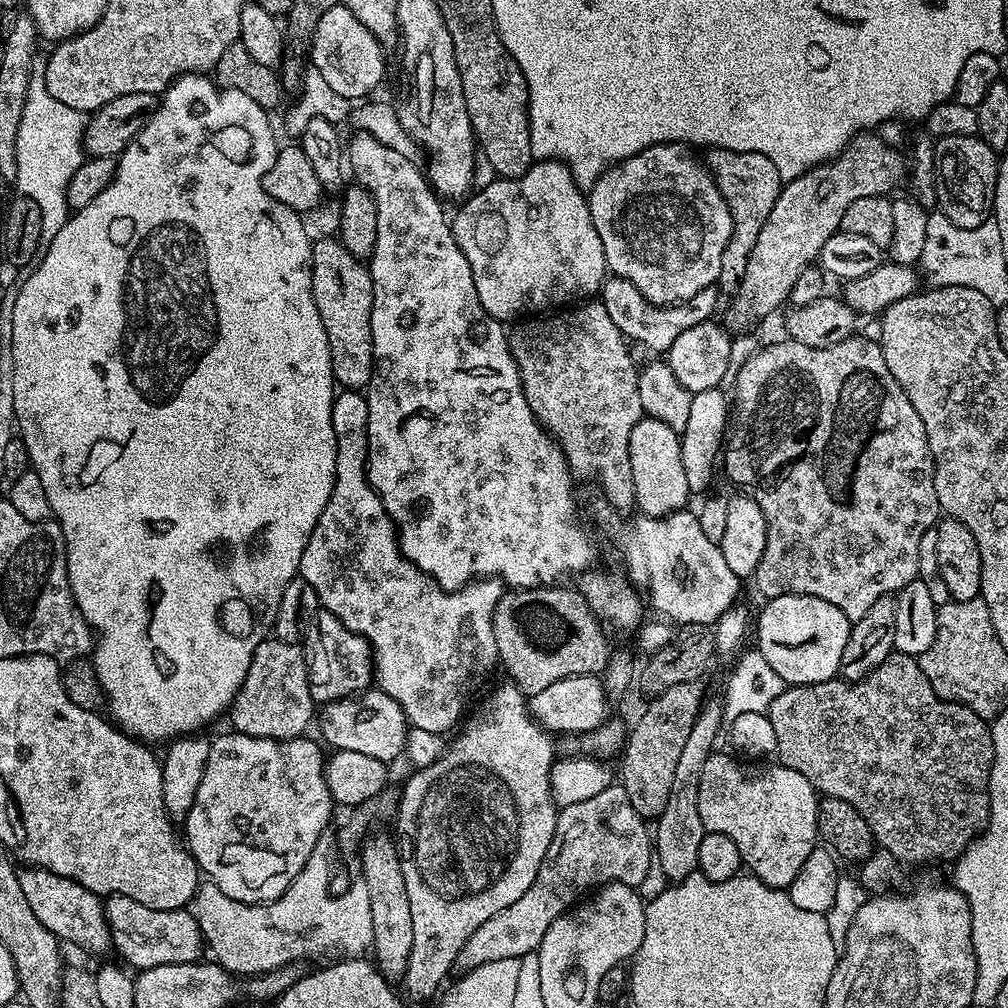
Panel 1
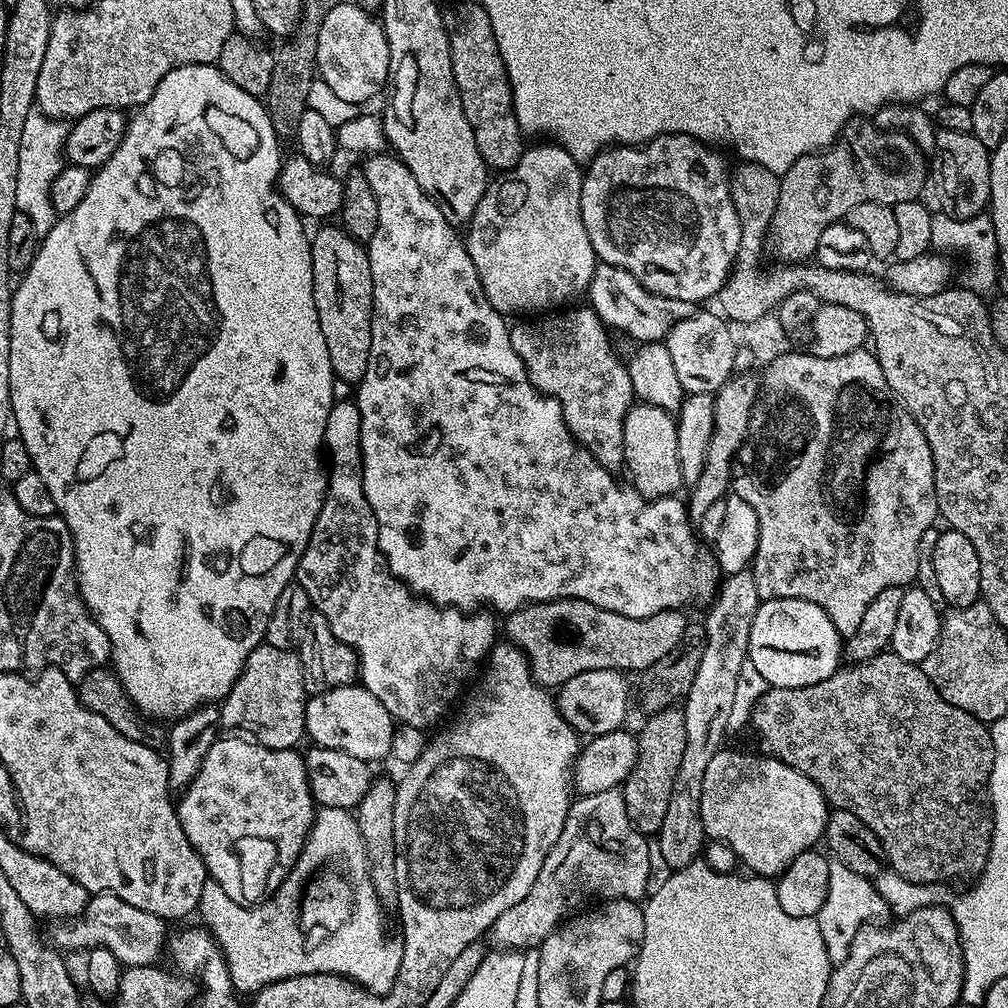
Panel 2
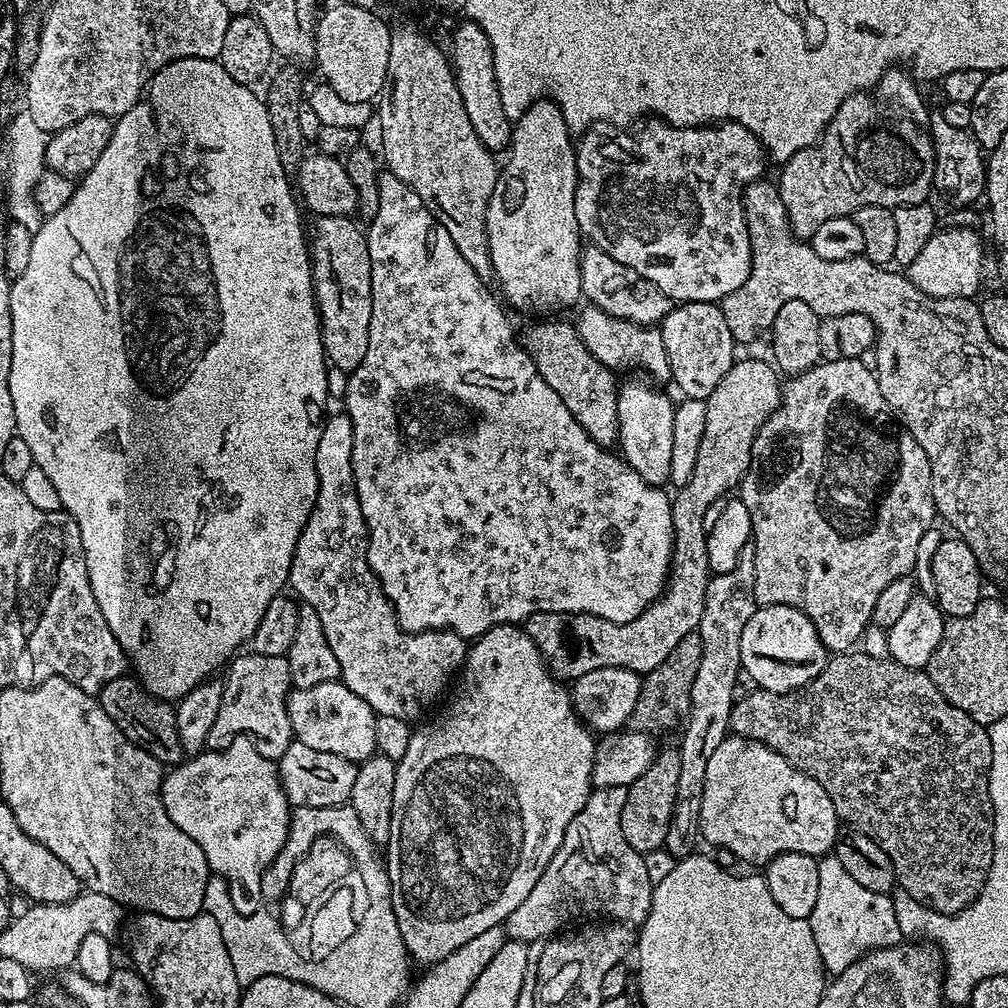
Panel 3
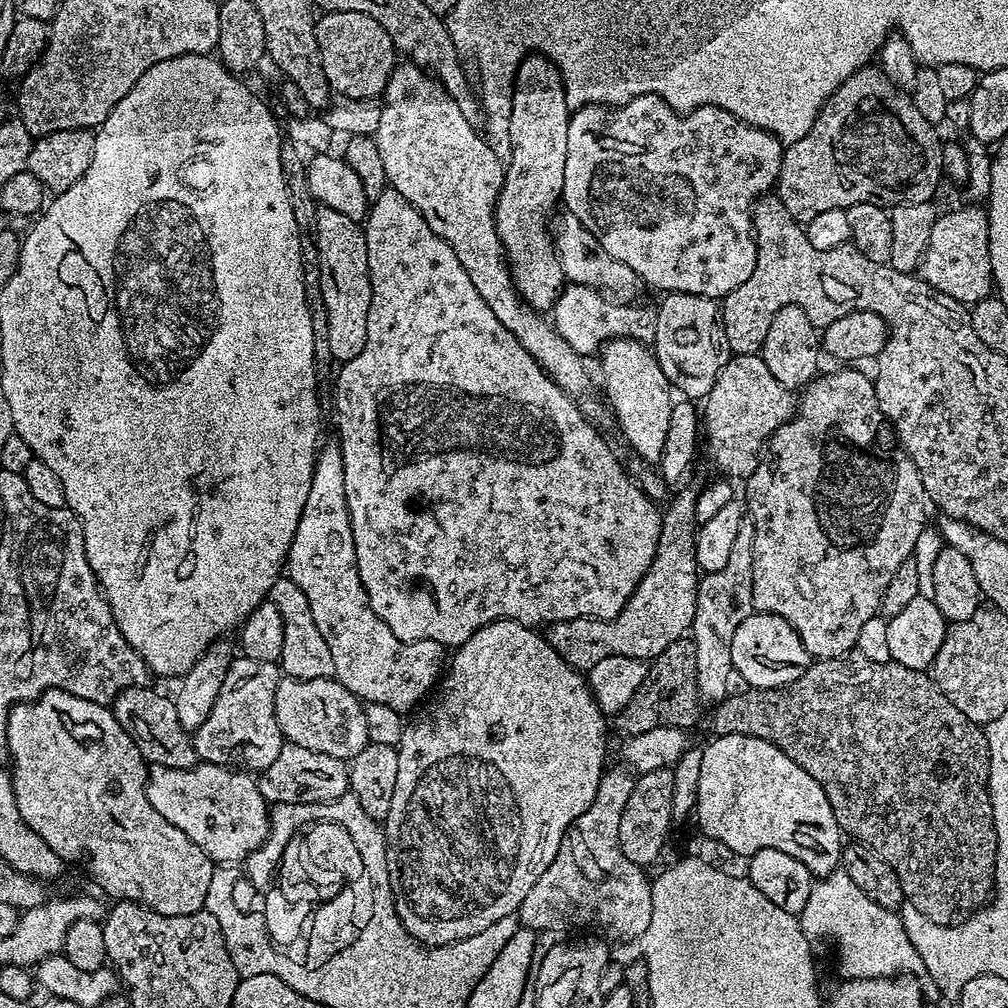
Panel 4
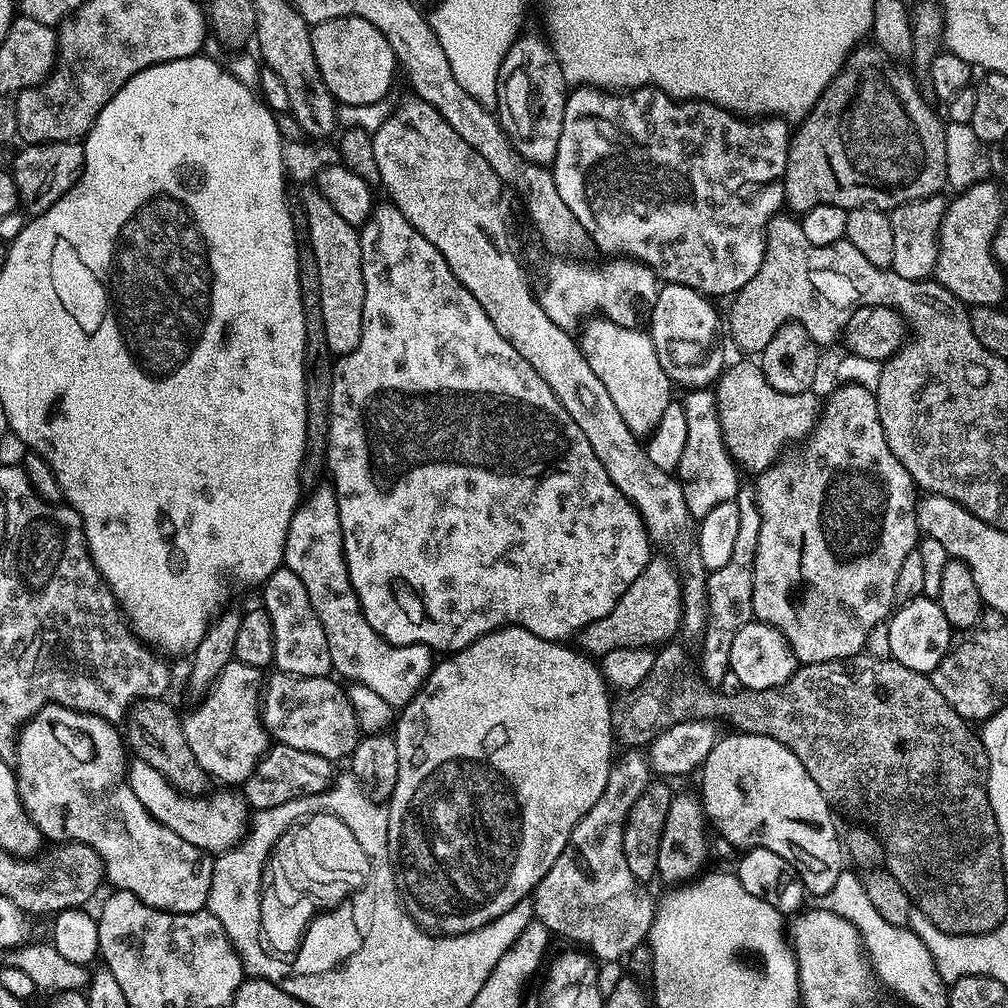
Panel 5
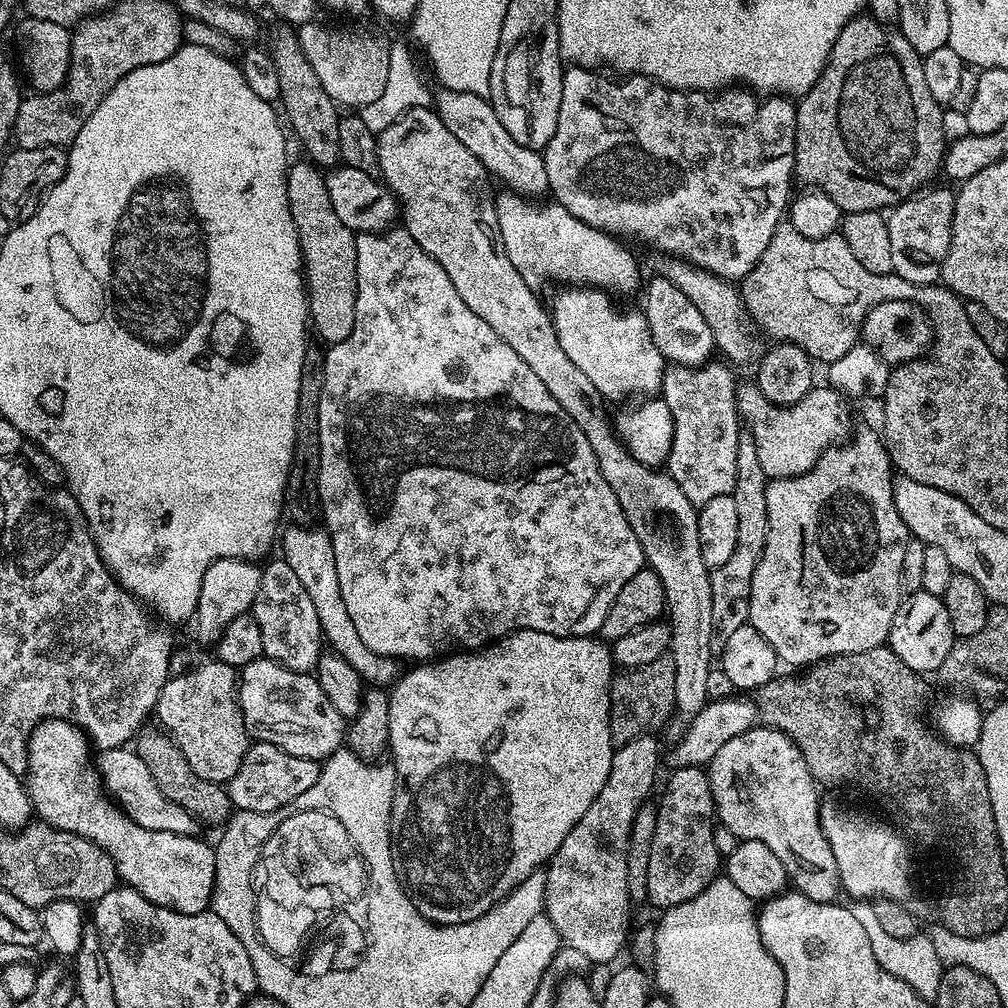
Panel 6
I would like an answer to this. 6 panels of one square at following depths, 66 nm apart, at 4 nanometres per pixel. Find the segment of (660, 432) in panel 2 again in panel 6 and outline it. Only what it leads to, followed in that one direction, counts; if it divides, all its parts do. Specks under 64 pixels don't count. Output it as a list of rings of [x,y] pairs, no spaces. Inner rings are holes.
[[[568,286],[556,296],[556,301],[550,304],[550,317],[552,319],[552,325],[556,331],[556,337],[558,342],[562,346],[562,350],[566,350],[566,358],[570,358],[574,362],[574,366],[578,366],[578,370],[582,370],[582,374],[586,374],[586,378],[590,378],[590,382],[594,382],[597,393],[601,397],[604,396],[628,396],[633,392],[634,395],[640,396],[636,398],[652,398],[661,391],[661,384],[663,382],[664,371],[666,369],[666,361],[662,353],[658,350],[658,346],[654,346],[652,341],[652,335],[650,334],[650,326],[648,320],[644,316],[643,311],[636,310],[636,312],[623,312],[622,309],[616,308],[616,304],[609,293],[591,286]]]

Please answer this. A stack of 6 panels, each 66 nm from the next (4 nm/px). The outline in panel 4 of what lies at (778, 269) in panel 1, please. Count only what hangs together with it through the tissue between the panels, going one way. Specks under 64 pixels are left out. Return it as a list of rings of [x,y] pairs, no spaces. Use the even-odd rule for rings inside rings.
[[[879,66],[859,68],[842,82],[842,86],[838,86],[838,90],[834,90],[834,94],[830,94],[806,138],[798,138],[798,142],[785,147],[775,191],[786,210],[801,222],[814,219],[822,214],[822,210],[846,210],[862,202],[885,206],[929,202],[939,190],[944,176],[943,150],[946,144],[944,140],[940,141],[936,132],[937,125],[922,118],[911,95],[901,85],[888,80]]]

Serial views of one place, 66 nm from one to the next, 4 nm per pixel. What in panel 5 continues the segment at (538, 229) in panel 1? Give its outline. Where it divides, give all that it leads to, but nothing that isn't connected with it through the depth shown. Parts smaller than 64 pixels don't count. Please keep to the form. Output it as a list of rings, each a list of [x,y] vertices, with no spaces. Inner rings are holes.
[[[517,35],[508,52],[504,56],[504,61],[500,67],[500,73],[496,79],[496,103],[498,109],[498,119],[504,132],[510,138],[510,142],[531,164],[540,164],[543,166],[551,165],[556,157],[558,150],[558,138],[562,136],[562,118],[566,110],[568,101],[569,85],[562,74],[562,66],[554,54],[551,43],[543,35],[524,36]]]

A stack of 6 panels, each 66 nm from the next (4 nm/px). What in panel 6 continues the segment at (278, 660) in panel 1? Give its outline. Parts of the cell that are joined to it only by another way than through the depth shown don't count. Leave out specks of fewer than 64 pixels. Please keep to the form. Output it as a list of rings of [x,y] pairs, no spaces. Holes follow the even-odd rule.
[[[215,658],[209,664],[189,667],[188,671],[173,675],[162,686],[162,694],[158,694],[158,702],[154,709],[154,720],[168,737],[182,750],[186,762],[190,762],[190,770],[198,774],[198,778],[206,778],[210,782],[224,786],[237,774],[242,765],[243,756],[250,745],[248,727],[240,713],[238,699],[238,672],[229,664]]]

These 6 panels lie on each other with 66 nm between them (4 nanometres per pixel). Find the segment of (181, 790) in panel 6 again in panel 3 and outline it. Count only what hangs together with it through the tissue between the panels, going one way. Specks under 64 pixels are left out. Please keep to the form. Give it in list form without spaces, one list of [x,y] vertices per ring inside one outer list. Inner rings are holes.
[[[128,674],[108,680],[98,693],[98,699],[102,710],[110,714],[114,726],[118,726],[118,730],[126,734],[130,742],[146,750],[146,754],[160,761],[161,765],[175,766],[185,759],[182,744],[178,742],[175,707],[167,700],[157,700],[150,695],[139,680]]]

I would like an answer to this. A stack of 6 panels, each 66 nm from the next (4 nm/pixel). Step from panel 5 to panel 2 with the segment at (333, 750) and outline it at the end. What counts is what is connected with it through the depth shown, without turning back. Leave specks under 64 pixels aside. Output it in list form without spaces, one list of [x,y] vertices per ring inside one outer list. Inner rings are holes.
[[[353,682],[337,688],[325,687],[317,696],[309,695],[304,706],[304,731],[315,747],[342,750],[354,754],[354,758],[377,762],[391,753],[394,721],[370,690]]]

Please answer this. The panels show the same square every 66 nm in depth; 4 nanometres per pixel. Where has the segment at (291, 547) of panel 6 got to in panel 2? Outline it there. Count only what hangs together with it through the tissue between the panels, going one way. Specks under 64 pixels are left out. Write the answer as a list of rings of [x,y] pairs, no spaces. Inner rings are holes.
[[[337,399],[333,403],[326,418],[323,451],[326,453],[328,489],[306,550],[296,567],[295,583],[300,584],[302,590],[306,590],[313,609],[326,618],[328,629],[332,631],[334,638],[338,638],[346,647],[352,649],[357,661],[360,659],[359,683],[366,690],[370,690],[370,694],[374,694],[374,698],[378,698],[382,706],[386,706],[393,721],[417,730],[428,728],[431,724],[439,725],[444,711],[452,703],[457,703],[456,695],[465,691],[464,683],[467,682],[468,675],[485,663],[497,639],[498,624],[495,624],[484,610],[465,614],[459,608],[437,606],[427,598],[417,598],[407,584],[397,580],[388,571],[388,565],[380,555],[376,519],[362,490],[360,411],[351,399]]]

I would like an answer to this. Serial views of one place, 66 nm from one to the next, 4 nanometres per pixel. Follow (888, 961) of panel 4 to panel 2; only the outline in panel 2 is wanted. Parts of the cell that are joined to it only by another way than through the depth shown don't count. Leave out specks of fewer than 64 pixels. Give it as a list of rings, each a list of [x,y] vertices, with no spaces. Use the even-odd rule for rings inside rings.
[[[829,859],[828,866],[830,875],[826,901],[822,904],[822,910],[819,911],[816,919],[819,922],[822,940],[826,945],[827,956],[830,957],[833,965],[838,965],[849,956],[850,946],[858,930],[865,924],[881,921],[879,919],[887,916],[889,908],[869,877],[855,874],[854,870],[847,869],[842,862],[834,859]]]

